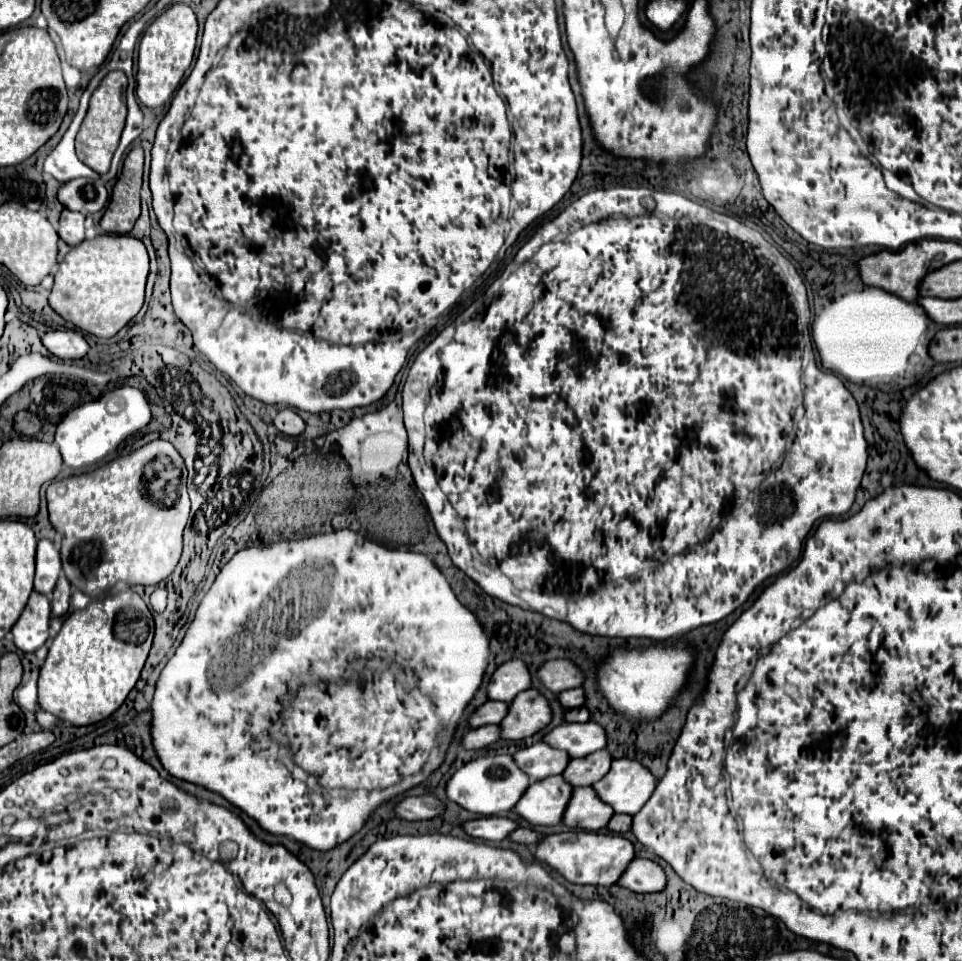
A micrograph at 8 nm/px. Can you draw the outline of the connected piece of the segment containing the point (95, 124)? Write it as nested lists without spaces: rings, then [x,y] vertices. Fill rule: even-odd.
[[[110,71],[102,83],[98,85],[98,89],[92,93],[90,97],[90,107],[88,113],[84,117],[84,123],[76,135],[76,155],[82,163],[86,163],[90,169],[94,169],[96,173],[104,175],[108,173],[112,155],[118,147],[124,123],[126,123],[126,75],[122,71]]]

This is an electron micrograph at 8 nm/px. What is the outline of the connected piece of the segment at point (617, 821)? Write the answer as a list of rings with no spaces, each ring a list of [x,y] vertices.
[[[612,815],[606,827],[614,833],[626,833],[626,831],[630,831],[630,825],[632,825],[630,815]]]

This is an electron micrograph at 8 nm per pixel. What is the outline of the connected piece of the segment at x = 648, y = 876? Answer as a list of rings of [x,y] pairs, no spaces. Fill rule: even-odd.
[[[636,857],[632,863],[628,863],[624,875],[618,879],[618,885],[632,889],[634,893],[654,893],[664,889],[666,875],[658,863]]]

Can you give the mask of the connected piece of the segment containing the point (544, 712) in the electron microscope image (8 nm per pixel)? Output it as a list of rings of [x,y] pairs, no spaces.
[[[528,689],[516,695],[508,705],[508,715],[500,723],[500,739],[526,739],[538,733],[550,721],[548,701],[536,691]]]

